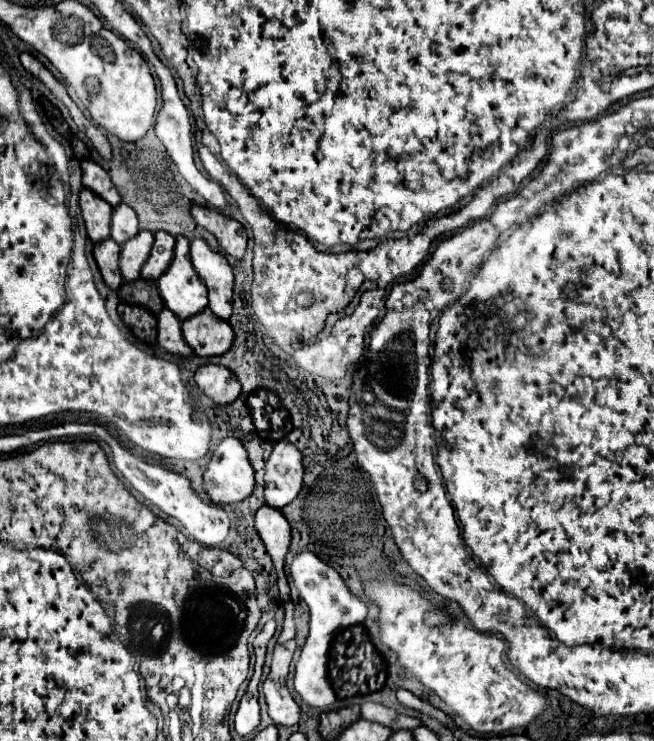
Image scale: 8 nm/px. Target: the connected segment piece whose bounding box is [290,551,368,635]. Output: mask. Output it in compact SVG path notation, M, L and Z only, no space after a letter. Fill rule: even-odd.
M300 551L290 565L290 575L294 579L294 585L300 597L310 609L310 631L334 631L334 635L338 635L346 627L358 625L364 621L368 613L366 603L354 597L348 591L344 579L332 567L328 567L316 553Z

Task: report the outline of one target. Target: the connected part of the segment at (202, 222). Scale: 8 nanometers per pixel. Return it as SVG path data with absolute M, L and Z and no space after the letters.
M194 205L190 213L192 213L194 221L200 227L210 231L218 239L218 243L224 247L224 251L228 255L232 255L234 259L242 259L244 257L248 237L244 233L244 227L238 221L234 221L230 217L224 217L222 213L214 211L214 209L200 207L200 205Z

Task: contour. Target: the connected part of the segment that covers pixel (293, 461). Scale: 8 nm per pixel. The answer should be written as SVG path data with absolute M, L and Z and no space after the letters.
M278 441L270 459L266 461L266 473L264 473L266 505L282 509L290 501L294 501L302 489L302 475L304 467L300 451L288 441Z

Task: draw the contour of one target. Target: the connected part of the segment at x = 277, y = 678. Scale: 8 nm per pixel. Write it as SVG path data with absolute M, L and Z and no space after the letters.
M296 641L276 645L270 675L264 681L268 713L276 725L296 725L300 717L300 707L286 687L286 677L288 677L292 655L294 655L294 647L296 647Z

